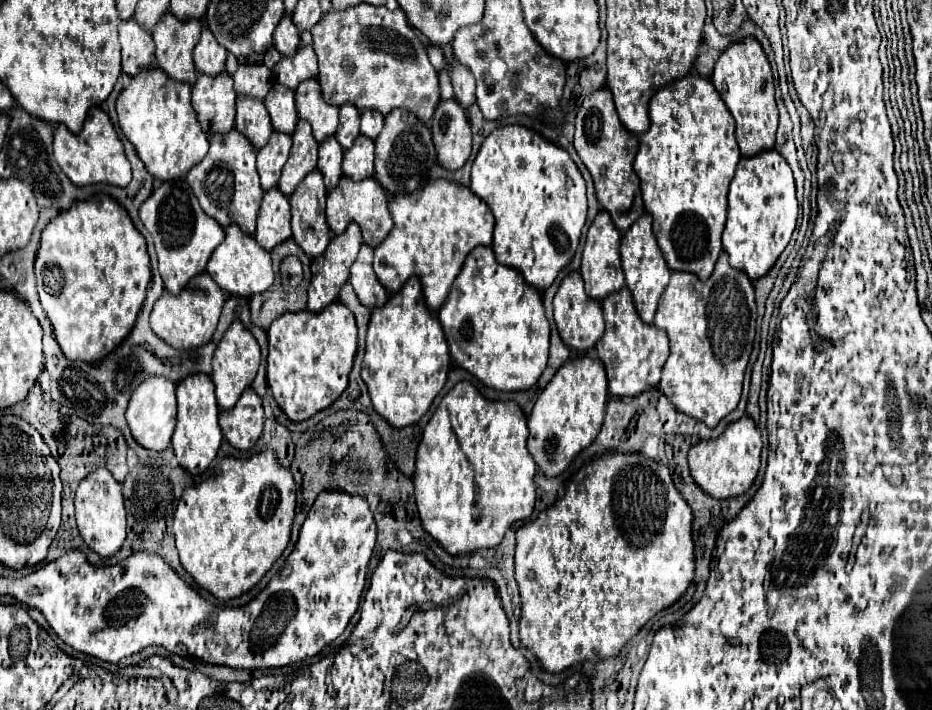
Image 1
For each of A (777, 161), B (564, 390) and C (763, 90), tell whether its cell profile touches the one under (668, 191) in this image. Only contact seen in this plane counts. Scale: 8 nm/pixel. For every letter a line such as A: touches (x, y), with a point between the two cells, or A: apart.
A: touches (727, 202)
B: apart
C: touches (730, 114)

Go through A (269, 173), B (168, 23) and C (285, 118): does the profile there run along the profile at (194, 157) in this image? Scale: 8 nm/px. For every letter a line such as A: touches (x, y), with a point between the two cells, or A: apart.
A: apart
B: touches (171, 76)
C: apart

